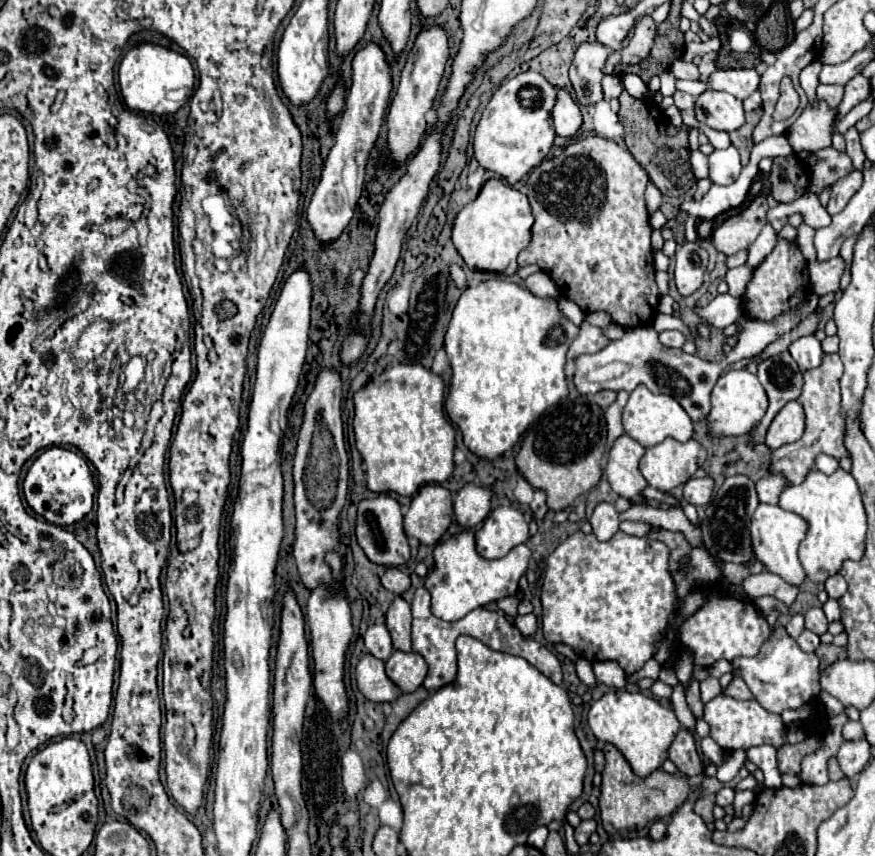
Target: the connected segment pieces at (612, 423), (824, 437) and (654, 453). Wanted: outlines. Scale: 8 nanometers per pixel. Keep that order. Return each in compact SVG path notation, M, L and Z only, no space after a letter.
M619 392L617 400L605 410L605 420L607 420L607 428L609 428L609 438L607 438L607 446L611 448L613 442L623 434L623 426L621 426L621 412L623 406L627 402L629 394L627 392Z
M825 354L825 360L819 368L805 372L803 392L797 398L803 404L805 416L807 416L805 434L801 436L801 440L773 450L771 464L769 464L769 472L771 474L781 472L787 484L801 484L809 474L809 470L815 466L815 458L819 454L827 454L833 458L841 458L847 454L843 446L843 418L841 418L841 394L839 394L841 374L843 374L843 368L837 354Z
M667 438L661 444L647 448L639 468L649 486L669 492L675 486L687 482L705 462L705 458L707 450L697 440L681 444L673 438Z

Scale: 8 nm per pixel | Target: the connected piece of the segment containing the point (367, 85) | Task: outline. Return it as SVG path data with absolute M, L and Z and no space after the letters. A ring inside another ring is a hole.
M369 44L361 48L353 58L353 76L351 76L351 88L347 94L347 106L341 116L339 130L335 134L335 144L327 156L325 168L321 172L321 180L311 196L309 208L307 208L307 220L311 224L311 230L315 238L321 242L321 246L333 244L347 224L353 218L357 200L363 190L363 176L365 176L365 164L369 158L369 152L379 136L383 114L389 104L391 94L391 74L389 64L381 52L379 46ZM361 182L361 188L359 188Z

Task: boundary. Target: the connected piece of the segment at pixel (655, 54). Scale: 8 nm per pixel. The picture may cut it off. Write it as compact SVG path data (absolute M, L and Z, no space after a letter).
M675 8L675 10L671 10L669 18L665 22L661 22L657 28L657 40L651 50L649 62L641 62L637 68L621 66L617 70L617 74L633 72L647 80L653 74L661 74L661 72L669 70L669 66L683 54L683 34L679 32L677 22L679 22L679 10Z

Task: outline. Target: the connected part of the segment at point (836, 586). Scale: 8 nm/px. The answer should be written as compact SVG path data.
M835 574L835 576L831 576L825 582L825 590L827 590L829 598L835 598L837 600L837 598L841 598L847 592L847 582L845 582L845 578L841 574Z

